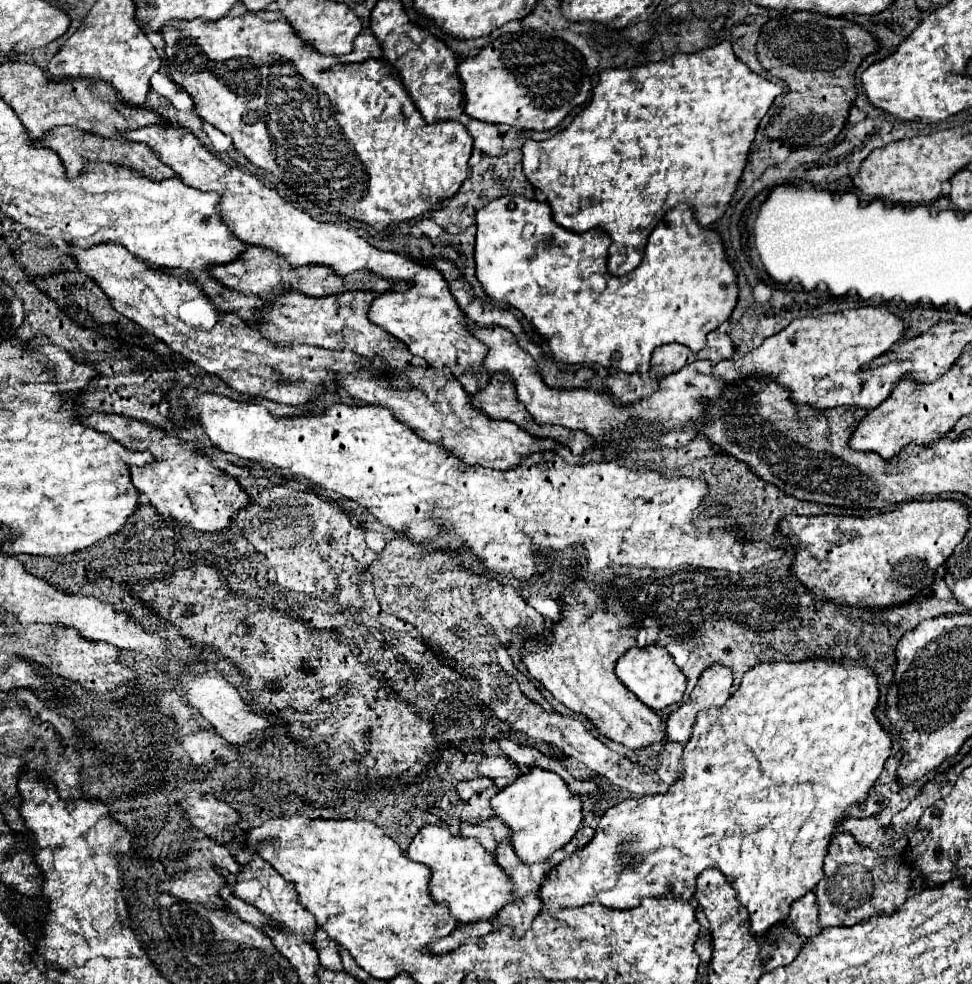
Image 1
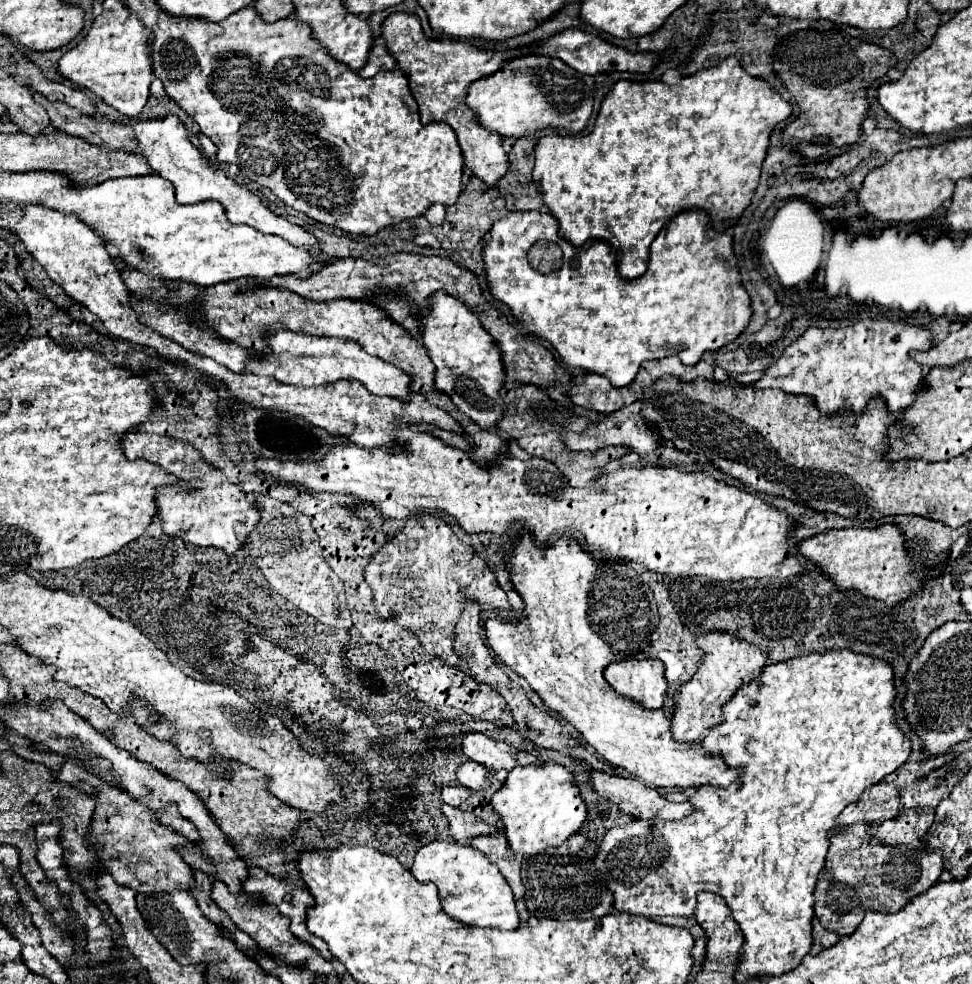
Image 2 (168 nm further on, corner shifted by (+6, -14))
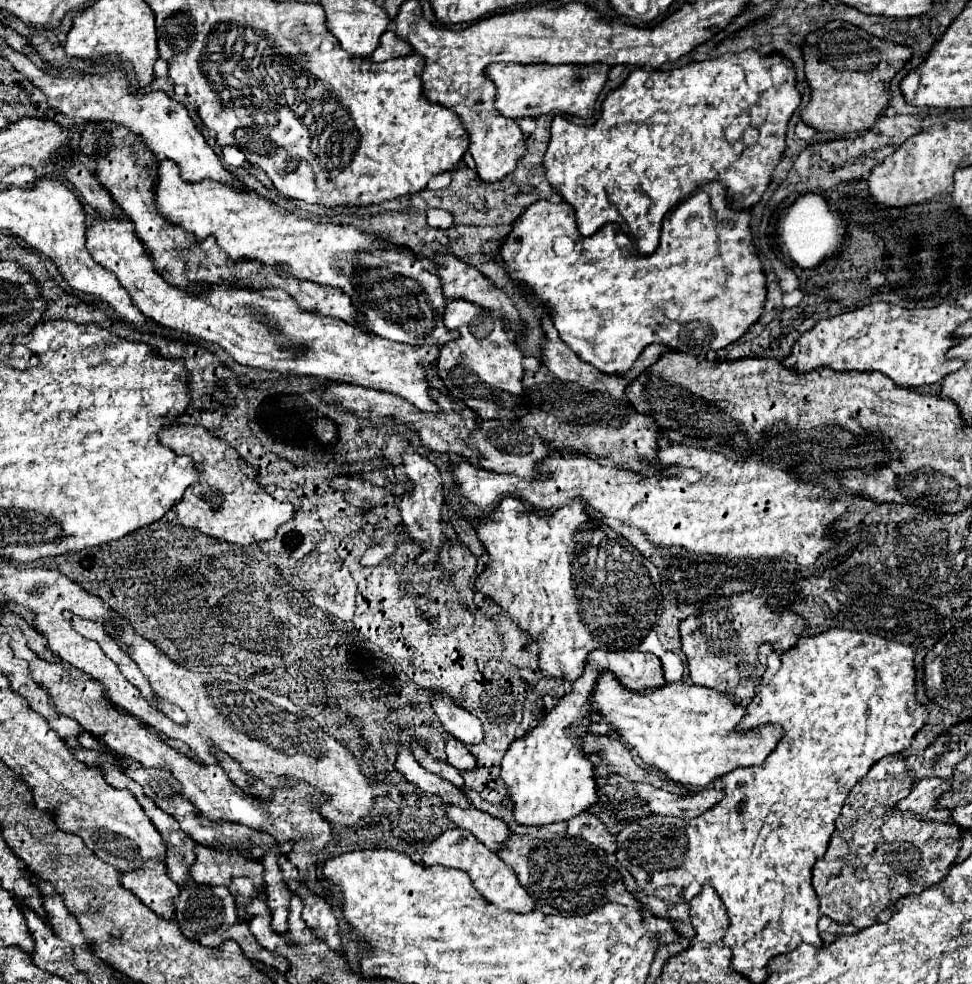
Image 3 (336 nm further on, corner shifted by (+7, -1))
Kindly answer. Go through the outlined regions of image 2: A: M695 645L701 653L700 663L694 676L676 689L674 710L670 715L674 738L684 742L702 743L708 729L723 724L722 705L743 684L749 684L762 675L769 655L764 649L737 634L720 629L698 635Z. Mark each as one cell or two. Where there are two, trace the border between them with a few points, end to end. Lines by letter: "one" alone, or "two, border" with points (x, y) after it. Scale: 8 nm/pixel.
A: one

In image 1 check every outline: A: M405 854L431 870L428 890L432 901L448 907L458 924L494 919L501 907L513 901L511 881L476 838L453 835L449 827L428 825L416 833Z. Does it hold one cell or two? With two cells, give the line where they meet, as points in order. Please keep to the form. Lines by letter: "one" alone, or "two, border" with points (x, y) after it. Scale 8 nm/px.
A: one

